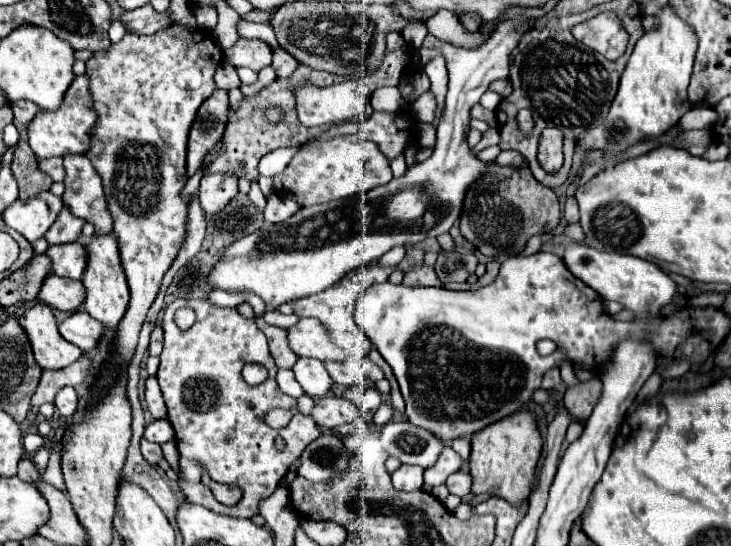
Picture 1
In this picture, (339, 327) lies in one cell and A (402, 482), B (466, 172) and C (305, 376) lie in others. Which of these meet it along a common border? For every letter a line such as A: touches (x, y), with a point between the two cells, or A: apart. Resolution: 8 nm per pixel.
A: apart
B: touches (334, 284)
C: apart

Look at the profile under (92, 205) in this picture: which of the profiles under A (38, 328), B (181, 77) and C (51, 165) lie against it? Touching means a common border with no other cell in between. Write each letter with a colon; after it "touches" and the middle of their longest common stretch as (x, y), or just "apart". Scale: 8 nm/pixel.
A: apart
B: touches (103, 190)
C: touches (64, 169)

